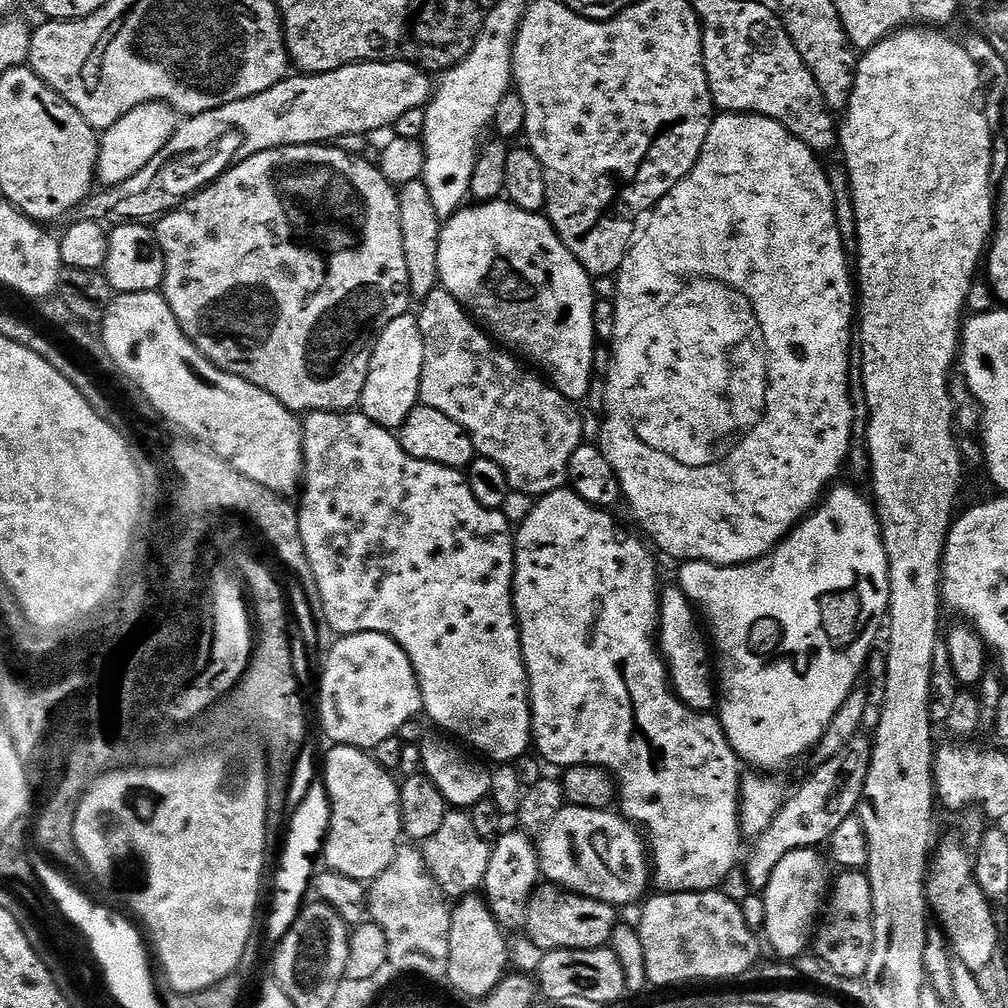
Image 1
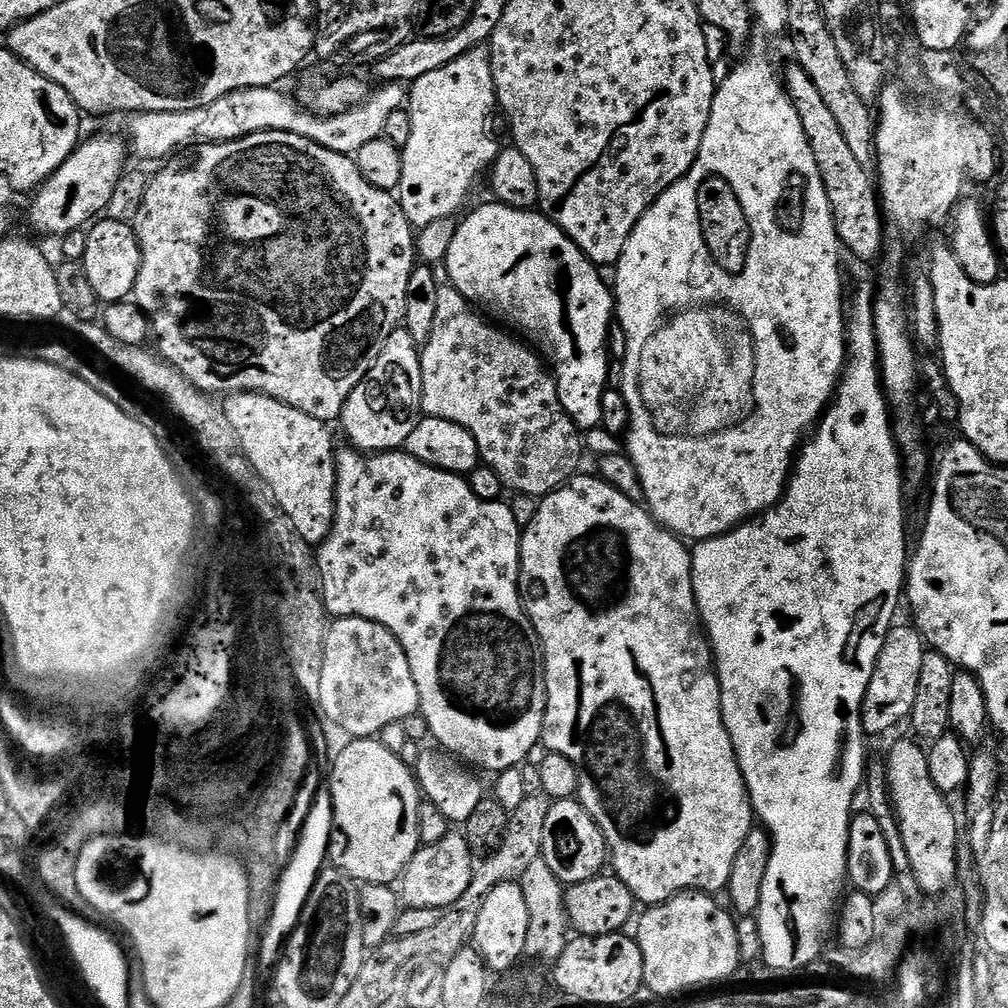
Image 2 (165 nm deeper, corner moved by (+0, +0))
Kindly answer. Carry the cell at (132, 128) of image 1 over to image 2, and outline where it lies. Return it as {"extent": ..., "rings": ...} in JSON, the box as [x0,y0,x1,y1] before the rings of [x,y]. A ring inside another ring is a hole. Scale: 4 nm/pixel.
{"extent":[28,136,130,238],"rings":[[[96,136],[87,140],[77,144],[64,165],[31,197],[32,209],[28,212],[28,220],[38,231],[63,238],[69,232],[91,225],[111,202],[124,172],[124,159],[130,156],[129,149],[121,137],[119,140],[116,136]]]}

